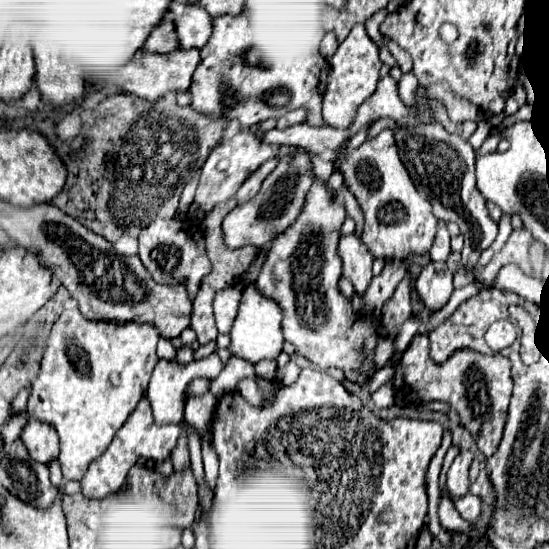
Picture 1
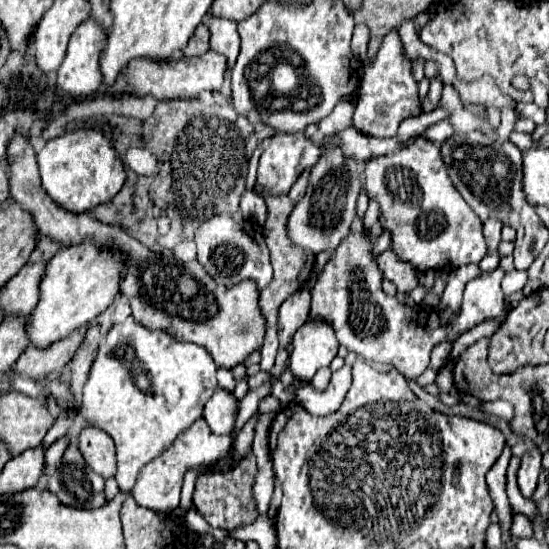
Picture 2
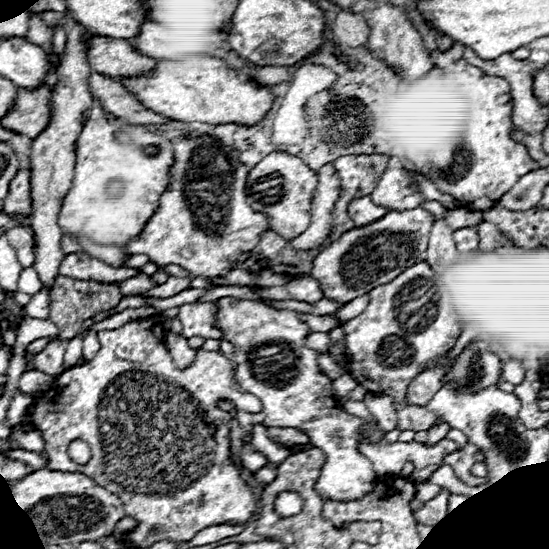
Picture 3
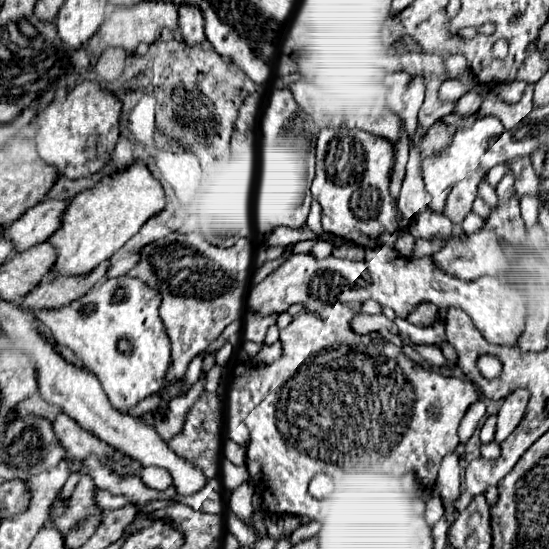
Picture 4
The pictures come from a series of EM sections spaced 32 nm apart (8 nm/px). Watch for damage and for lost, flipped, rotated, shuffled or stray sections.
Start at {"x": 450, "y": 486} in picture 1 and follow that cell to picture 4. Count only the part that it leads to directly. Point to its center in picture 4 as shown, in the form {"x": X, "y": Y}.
{"x": 511, "y": 413}

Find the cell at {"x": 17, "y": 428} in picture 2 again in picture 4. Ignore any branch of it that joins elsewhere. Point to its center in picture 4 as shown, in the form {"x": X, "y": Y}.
{"x": 16, "y": 375}

